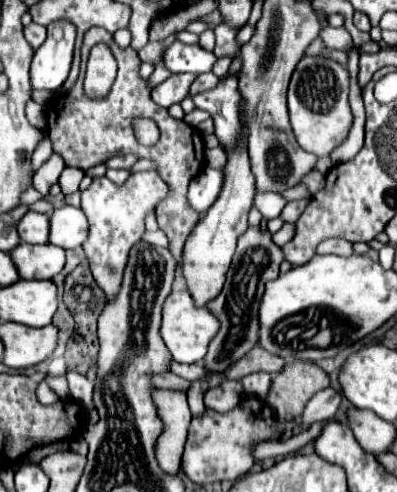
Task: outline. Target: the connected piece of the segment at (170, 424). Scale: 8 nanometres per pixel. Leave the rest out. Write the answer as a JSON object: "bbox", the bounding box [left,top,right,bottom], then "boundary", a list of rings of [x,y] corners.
{"bbox":[151,390,191,476],"boundary":[[[151,390],[157,416],[163,422],[163,432],[155,444],[155,458],[159,468],[169,476],[179,476],[181,454],[187,438],[187,428],[191,422],[191,412],[187,406],[187,392],[183,390]]]}

